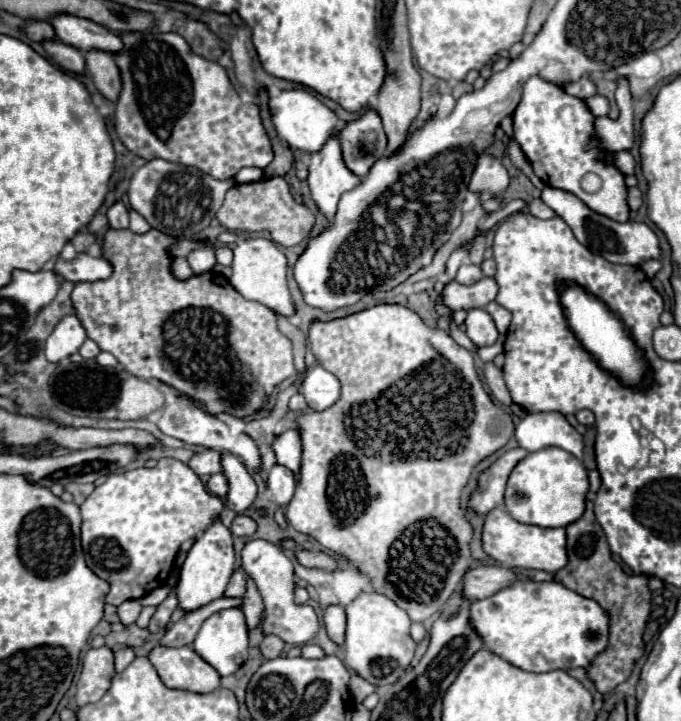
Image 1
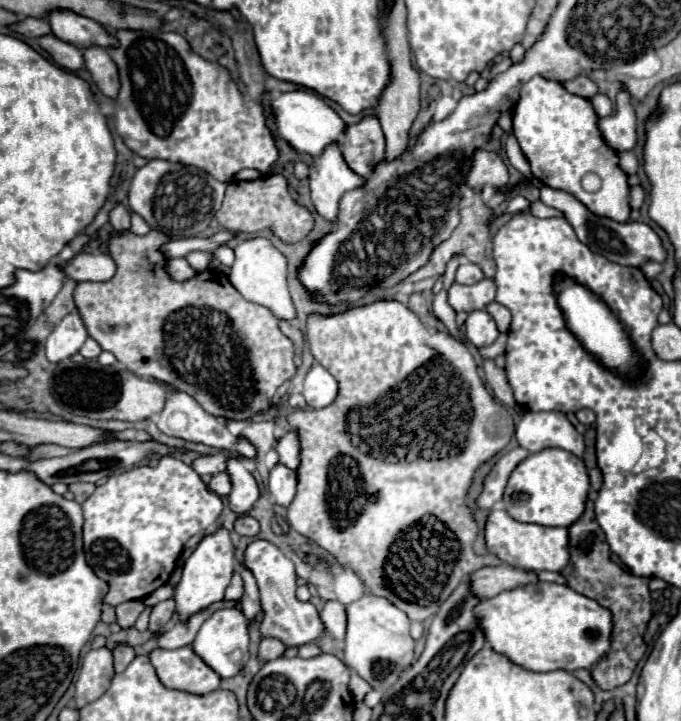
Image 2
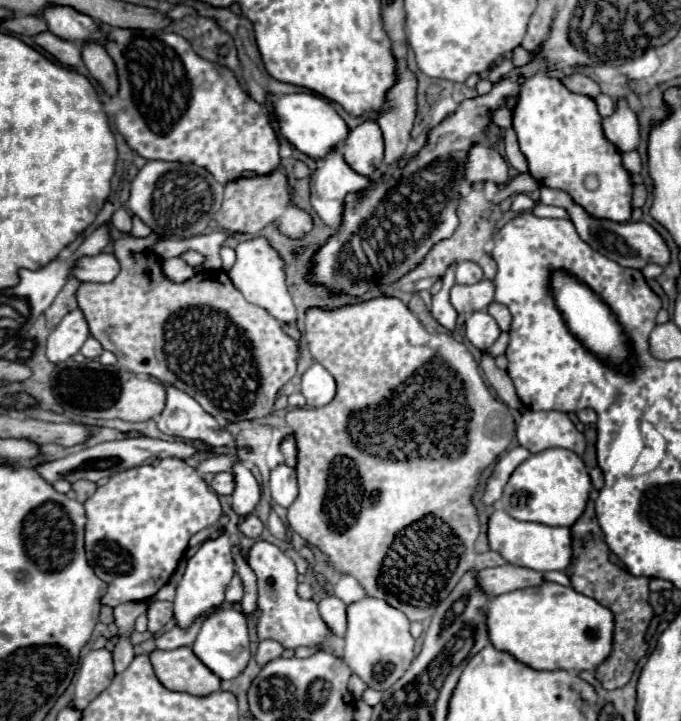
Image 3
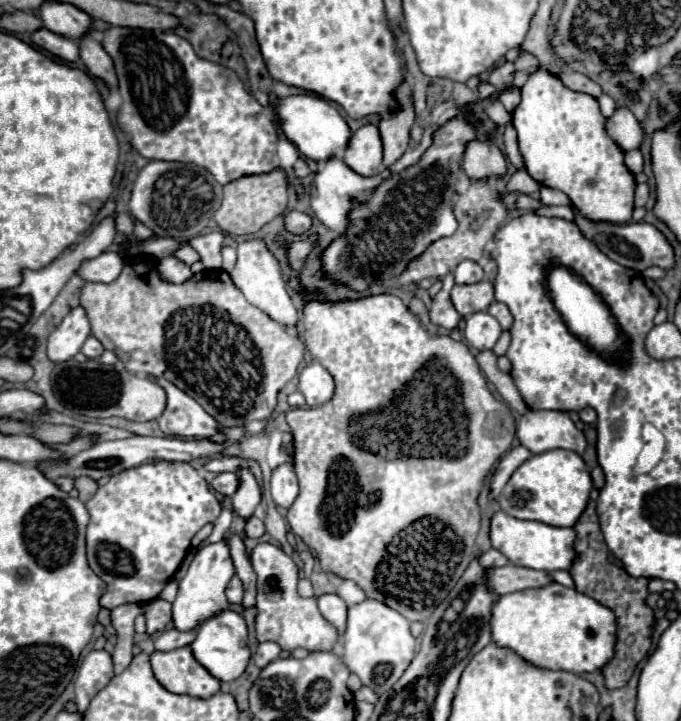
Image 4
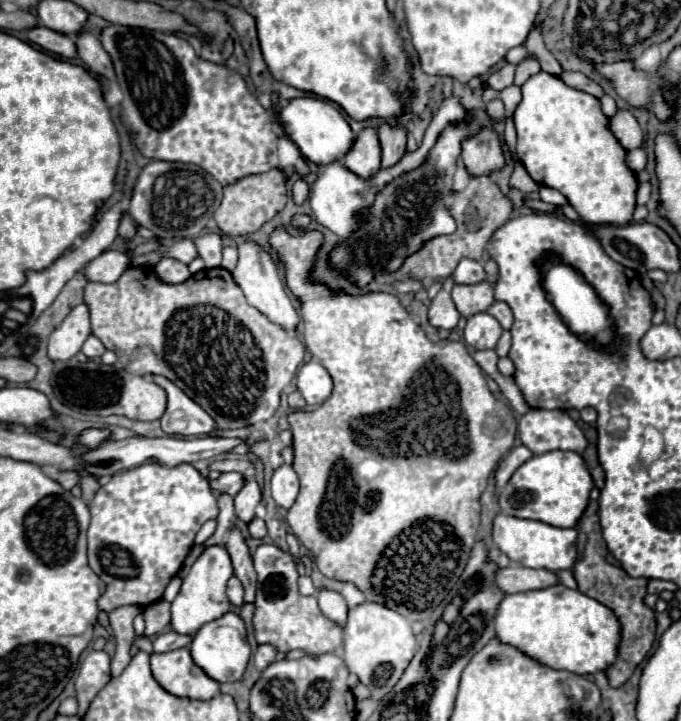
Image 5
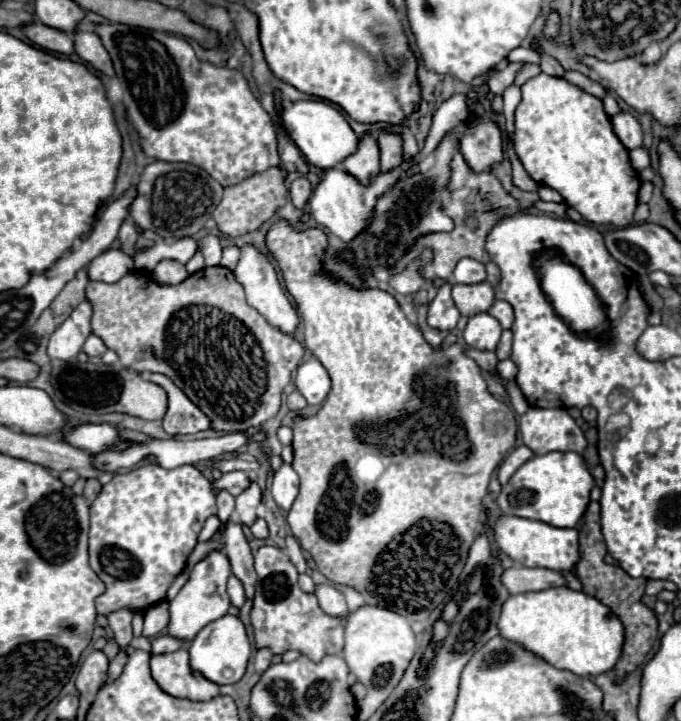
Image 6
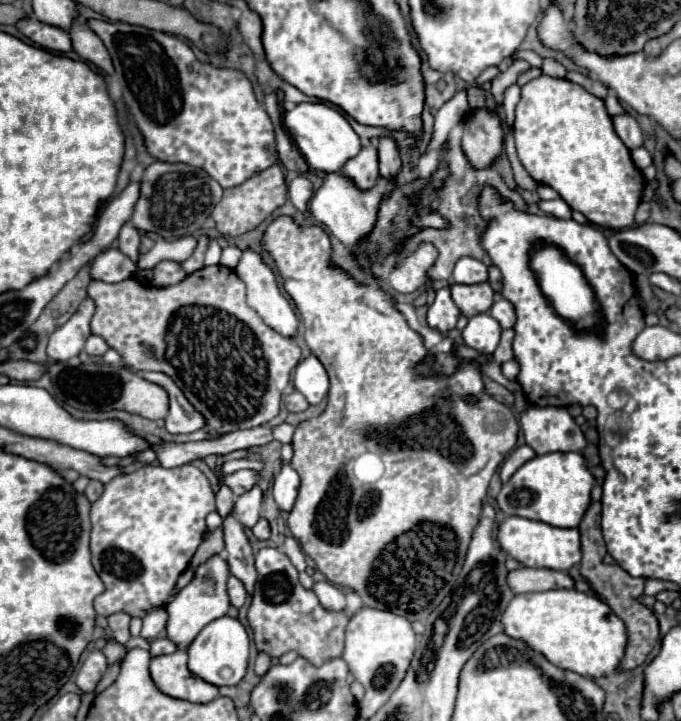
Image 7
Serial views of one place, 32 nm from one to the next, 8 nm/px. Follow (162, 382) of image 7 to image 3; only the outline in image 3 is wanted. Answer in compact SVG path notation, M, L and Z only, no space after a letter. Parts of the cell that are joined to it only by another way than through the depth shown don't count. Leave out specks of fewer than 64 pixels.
M164 384L168 392L166 408L156 418L158 428L168 434L188 442L202 442L212 448L226 448L234 444L234 436L216 422L214 416L204 412L204 408L186 392Z

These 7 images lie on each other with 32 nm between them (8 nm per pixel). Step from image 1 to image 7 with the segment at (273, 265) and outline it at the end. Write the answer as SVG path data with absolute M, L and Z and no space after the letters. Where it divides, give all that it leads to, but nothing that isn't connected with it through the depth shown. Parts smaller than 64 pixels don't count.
M246 248L242 252L242 258L236 266L236 276L246 284L246 294L248 294L248 304L262 316L262 320L274 328L276 332L280 332L282 336L294 336L296 328L298 328L298 316L292 308L292 304L286 300L286 296L282 294L282 290L278 288L276 276L272 272L272 268L262 260L262 256L258 252L254 252L252 248Z

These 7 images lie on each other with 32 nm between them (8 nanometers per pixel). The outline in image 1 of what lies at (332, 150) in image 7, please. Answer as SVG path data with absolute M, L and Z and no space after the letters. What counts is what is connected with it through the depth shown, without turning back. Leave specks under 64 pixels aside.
M302 88L282 90L278 96L270 98L270 116L272 124L280 136L280 140L288 142L290 148L300 148L306 152L316 152L324 146L328 136L336 132L336 116L330 108L326 108L318 98L308 94Z

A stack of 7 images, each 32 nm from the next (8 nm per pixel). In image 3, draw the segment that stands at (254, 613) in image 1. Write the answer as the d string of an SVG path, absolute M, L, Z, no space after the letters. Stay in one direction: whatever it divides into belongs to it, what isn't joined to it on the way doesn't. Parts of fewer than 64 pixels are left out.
M234 546L234 558L236 558L236 566L238 566L238 574L244 582L244 598L242 598L242 612L246 616L250 616L252 612L258 610L258 588L256 588L256 576L252 572L252 568L248 568L248 564L244 564L244 558L240 556L238 546Z

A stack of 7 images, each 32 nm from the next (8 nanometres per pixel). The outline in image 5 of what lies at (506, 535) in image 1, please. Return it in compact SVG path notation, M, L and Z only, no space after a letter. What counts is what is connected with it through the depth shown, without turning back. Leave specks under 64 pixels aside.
M498 514L492 524L494 544L514 562L528 568L544 568L550 572L570 570L576 560L576 530L574 528L556 528L536 520L522 520L506 514Z

